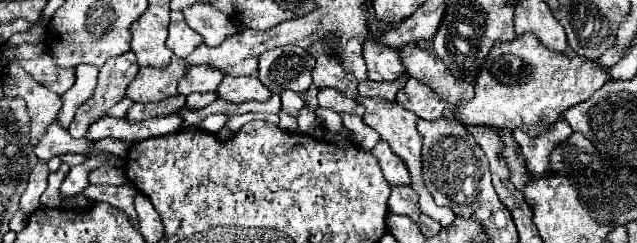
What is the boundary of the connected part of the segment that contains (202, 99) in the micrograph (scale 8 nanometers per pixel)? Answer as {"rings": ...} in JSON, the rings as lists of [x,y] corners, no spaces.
{"rings":[[[206,92],[206,94],[190,94],[186,96],[186,108],[204,108],[208,106],[208,102],[214,102],[218,96],[216,92]]]}

